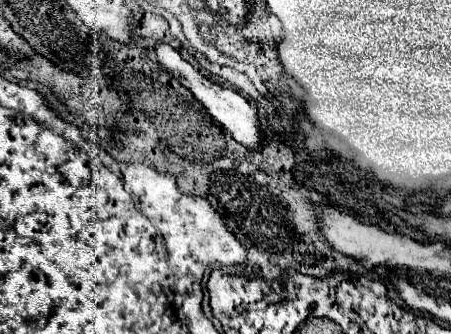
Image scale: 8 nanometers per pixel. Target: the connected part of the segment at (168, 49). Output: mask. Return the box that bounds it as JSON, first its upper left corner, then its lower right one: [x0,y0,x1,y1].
[155,43,261,149]

